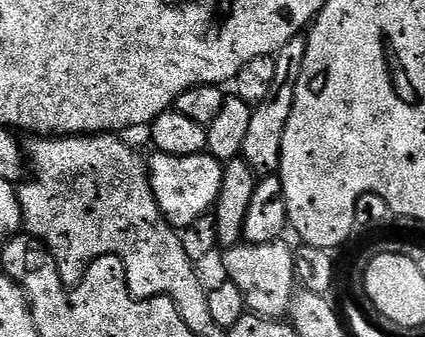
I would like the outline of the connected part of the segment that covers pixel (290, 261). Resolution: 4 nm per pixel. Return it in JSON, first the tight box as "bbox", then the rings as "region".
{"bbox":[222,241,296,320],"region":[[[286,241],[273,243],[246,243],[229,248],[222,263],[226,266],[225,278],[244,293],[247,308],[263,319],[281,320],[289,316],[296,294],[296,255]]]}

